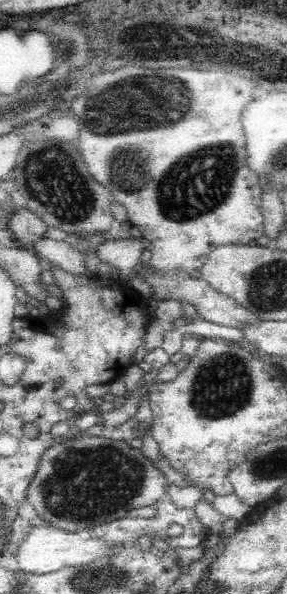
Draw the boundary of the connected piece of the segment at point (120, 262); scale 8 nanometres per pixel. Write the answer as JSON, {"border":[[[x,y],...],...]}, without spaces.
{"border":[[[139,236],[139,238],[119,238],[102,242],[98,248],[98,258],[107,262],[109,266],[119,269],[123,278],[128,278],[131,270],[141,261],[145,238],[146,236]]]}

